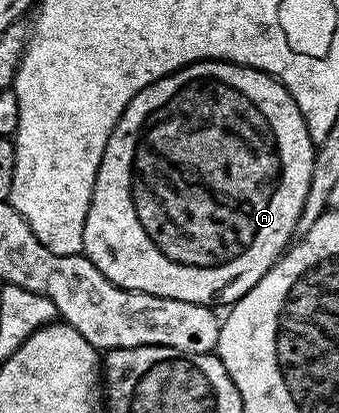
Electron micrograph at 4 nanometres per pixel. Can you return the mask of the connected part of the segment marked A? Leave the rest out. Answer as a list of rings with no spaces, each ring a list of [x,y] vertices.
[[[195,62],[193,65],[181,68],[177,72],[166,74],[161,80],[141,88],[141,92],[137,92],[137,96],[133,96],[133,100],[129,100],[121,120],[113,128],[113,132],[109,136],[109,144],[105,144],[105,152],[101,156],[101,164],[97,168],[97,180],[93,184],[93,196],[89,204],[89,212],[85,216],[83,254],[111,283],[115,286],[120,286],[123,290],[135,290],[139,294],[152,294],[153,296],[168,298],[169,300],[185,300],[189,304],[201,304],[212,308],[220,308],[219,306],[223,306],[222,308],[230,307],[237,300],[241,300],[241,296],[249,293],[257,284],[257,280],[261,280],[261,276],[265,276],[265,272],[269,272],[269,268],[273,268],[273,264],[279,261],[288,249],[289,243],[295,234],[295,225],[305,204],[305,194],[309,192],[309,176],[313,176],[313,160],[315,159],[316,149],[316,143],[311,141],[311,133],[307,131],[303,114],[297,108],[293,96],[272,74],[266,74],[264,70],[254,70],[248,66],[238,66],[232,62]]]

